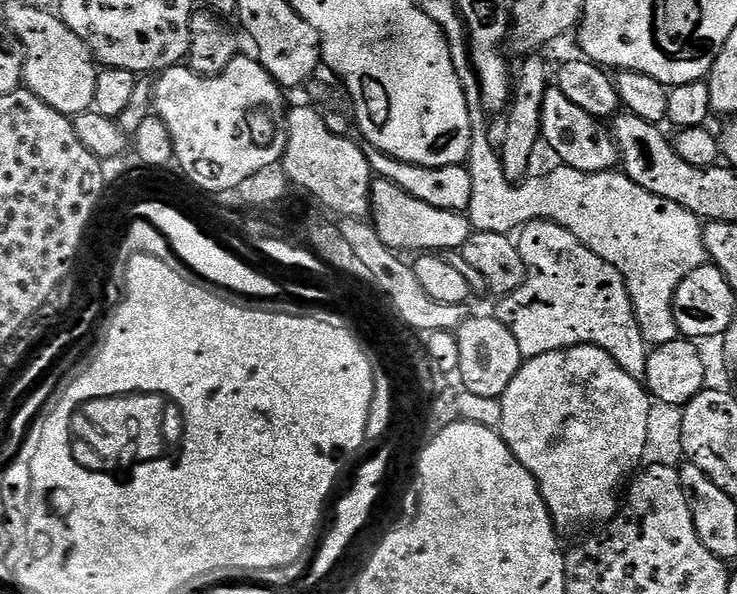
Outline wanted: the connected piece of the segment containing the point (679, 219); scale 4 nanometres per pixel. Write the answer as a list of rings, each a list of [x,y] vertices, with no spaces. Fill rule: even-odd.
[[[472,102],[468,109],[472,123],[472,145],[468,151],[466,167],[473,182],[473,194],[466,215],[473,229],[506,236],[532,220],[553,220],[558,226],[569,228],[582,242],[582,246],[594,250],[598,258],[610,262],[610,266],[614,266],[618,274],[622,274],[636,311],[636,321],[642,330],[642,338],[651,341],[652,332],[666,331],[678,286],[708,260],[708,251],[704,248],[704,224],[700,217],[678,206],[678,202],[670,202],[670,198],[662,198],[658,194],[650,194],[650,190],[642,190],[638,182],[634,182],[620,170],[583,172],[574,170],[574,166],[569,164],[557,163],[556,169],[549,176],[542,177],[540,184],[512,183],[504,173],[498,151],[487,142],[488,124],[484,105]]]

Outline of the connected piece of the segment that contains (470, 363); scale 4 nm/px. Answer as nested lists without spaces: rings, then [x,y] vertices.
[[[469,315],[467,320],[463,320],[459,328],[454,332],[458,342],[458,379],[460,378],[463,391],[470,394],[481,395],[482,398],[488,398],[495,401],[503,397],[504,392],[510,386],[510,382],[518,374],[522,363],[522,357],[518,350],[518,342],[514,342],[514,334],[495,315],[476,316]]]

